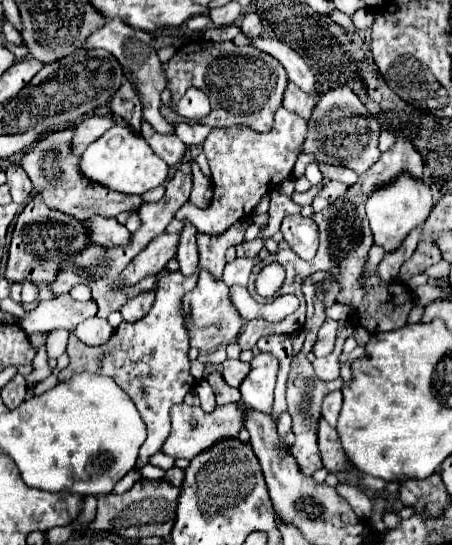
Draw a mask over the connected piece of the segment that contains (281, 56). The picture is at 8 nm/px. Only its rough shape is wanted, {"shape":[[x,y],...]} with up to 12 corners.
{"shape":[[234,38],[238,46],[254,46],[274,56],[288,80],[314,92],[314,74],[304,58],[278,38]]}

